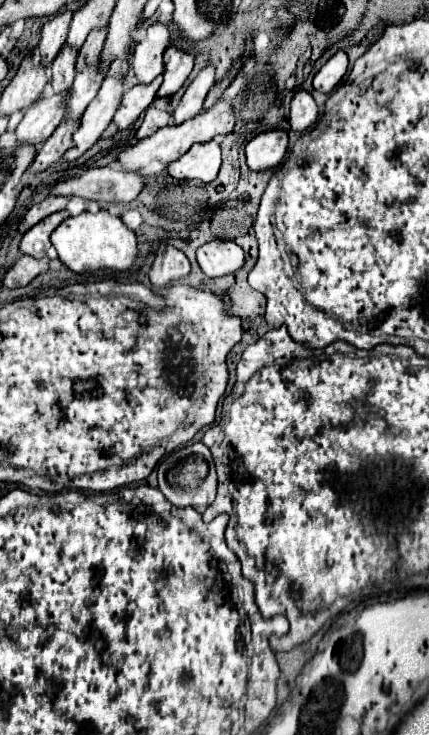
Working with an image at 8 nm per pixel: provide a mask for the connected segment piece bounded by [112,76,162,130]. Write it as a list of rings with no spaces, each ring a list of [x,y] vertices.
[[[160,76],[150,82],[150,84],[136,84],[134,88],[126,90],[122,96],[122,102],[112,118],[112,122],[118,126],[118,130],[126,130],[134,124],[134,120],[150,106],[150,102],[154,100],[158,88],[160,88],[162,80]]]

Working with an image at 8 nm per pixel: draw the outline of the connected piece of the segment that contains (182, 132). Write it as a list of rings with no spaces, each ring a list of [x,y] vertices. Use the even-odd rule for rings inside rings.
[[[220,98],[214,104],[214,108],[208,108],[208,110],[200,112],[198,116],[194,116],[194,118],[190,118],[190,120],[178,124],[178,126],[176,124],[164,126],[164,128],[160,128],[160,132],[154,132],[144,140],[138,140],[134,146],[130,146],[124,152],[120,152],[118,162],[122,164],[124,170],[142,170],[144,166],[148,166],[154,160],[170,164],[170,162],[178,160],[182,154],[186,154],[192,148],[192,144],[208,142],[208,140],[212,140],[216,136],[226,136],[226,134],[230,134],[234,130],[234,126],[236,126],[234,104],[228,98]]]

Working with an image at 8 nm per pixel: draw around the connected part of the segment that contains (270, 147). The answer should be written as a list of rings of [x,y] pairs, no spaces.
[[[270,130],[254,136],[246,144],[246,158],[252,172],[266,172],[276,168],[288,150],[288,134],[284,130]]]

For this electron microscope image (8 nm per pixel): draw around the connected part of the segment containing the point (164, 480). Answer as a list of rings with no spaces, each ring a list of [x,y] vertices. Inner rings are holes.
[[[192,442],[168,454],[158,466],[158,488],[174,506],[192,506],[202,514],[216,498],[216,468],[210,450],[202,442]]]

